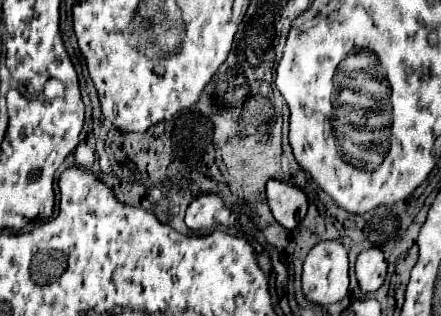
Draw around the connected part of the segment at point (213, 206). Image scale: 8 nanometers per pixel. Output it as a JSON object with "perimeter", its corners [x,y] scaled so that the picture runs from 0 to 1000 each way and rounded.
{"perimeter":[[[451,620],[447,633],[438,633],[424,658],[420,677],[420,709],[429,728],[438,734],[465,734],[478,728],[483,715],[501,709],[501,715],[528,715],[528,722],[546,722],[546,703],[533,696],[533,684],[506,652],[497,620]]]}

